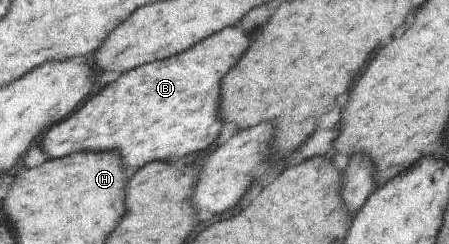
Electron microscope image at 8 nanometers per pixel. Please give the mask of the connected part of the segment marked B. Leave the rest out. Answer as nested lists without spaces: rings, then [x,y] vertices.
[[[239,25],[232,26],[201,41],[184,53],[123,73],[116,81],[97,89],[67,120],[48,130],[40,139],[42,151],[49,158],[65,158],[74,152],[113,151],[119,153],[127,172],[154,162],[171,163],[192,153],[202,154],[217,141],[219,131],[225,123],[219,119],[219,95],[223,77],[249,49],[249,41],[251,40],[248,34],[243,33]]]

